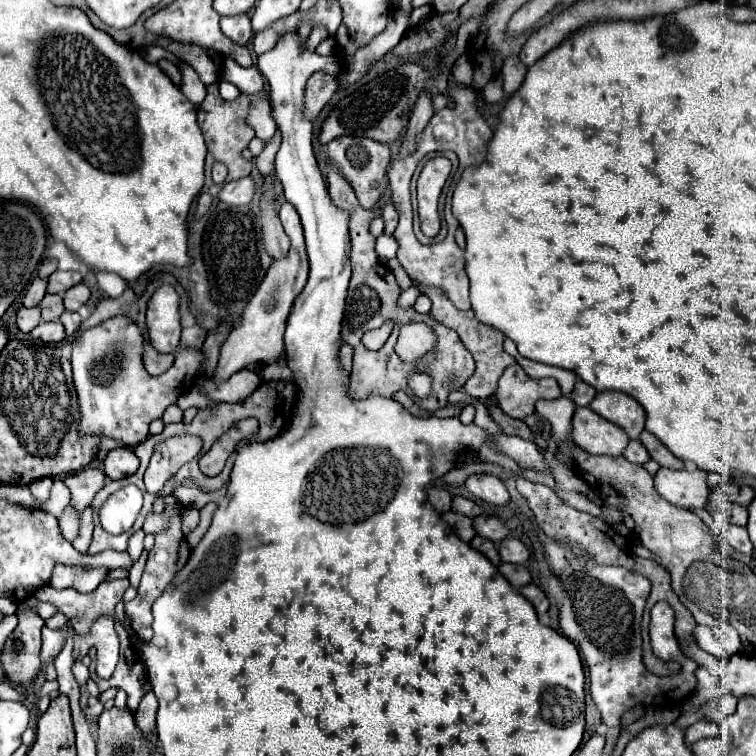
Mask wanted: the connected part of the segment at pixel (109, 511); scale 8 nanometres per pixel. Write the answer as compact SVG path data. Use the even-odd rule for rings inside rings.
M126 485L114 495L110 495L108 501L102 505L100 523L104 531L112 535L124 533L134 525L140 509L142 509L142 491L136 485Z

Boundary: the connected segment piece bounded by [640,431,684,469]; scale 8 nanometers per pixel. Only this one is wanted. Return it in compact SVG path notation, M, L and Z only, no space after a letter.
M642 431L640 441L644 443L644 447L648 449L648 453L652 455L654 461L660 463L660 467L668 467L668 469L684 469L684 461L678 459L676 455L672 455L650 431Z

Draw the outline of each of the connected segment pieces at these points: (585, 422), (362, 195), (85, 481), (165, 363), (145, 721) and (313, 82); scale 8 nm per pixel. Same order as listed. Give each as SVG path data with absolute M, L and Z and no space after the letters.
M578 407L572 419L572 441L592 455L622 455L630 437L626 431L588 407Z
M338 137L338 139L330 141L328 155L330 155L330 161L350 181L360 205L364 209L372 209L386 189L386 177L384 175L386 175L386 167L390 165L390 159L392 159L388 145L374 143L372 139L366 139L366 137Z
M86 467L74 475L68 475L64 479L66 487L72 493L72 505L82 513L94 499L94 495L102 489L106 481L106 475L102 469L96 467Z
M144 351L144 365L146 365L146 371L150 375L160 375L164 373L172 363L170 363L172 355L164 355L164 353L156 353L156 351Z
M148 691L136 709L136 723L138 723L138 727L142 727L142 731L148 737L156 727L156 711L158 711L158 699L152 691Z
M316 71L306 83L306 115L308 119L318 117L322 107L332 99L338 89L338 79L324 71Z

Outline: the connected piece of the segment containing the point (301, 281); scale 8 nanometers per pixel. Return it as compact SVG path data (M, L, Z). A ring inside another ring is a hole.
M284 201L280 207L280 221L284 225L286 235L292 241L290 253L286 259L282 259L280 262L273 260L266 277L258 287L258 291L248 301L248 305L242 313L242 321L230 331L228 339L224 341L224 345L220 349L220 361L216 367L216 375L214 375L216 381L226 381L230 375L238 373L240 369L244 369L246 365L250 365L254 361L264 363L264 365L278 363L284 355L282 335L284 335L290 307L307 283L308 255L306 255L306 247L304 247L304 233L302 233L300 217L298 217L294 205L290 205L288 201Z

